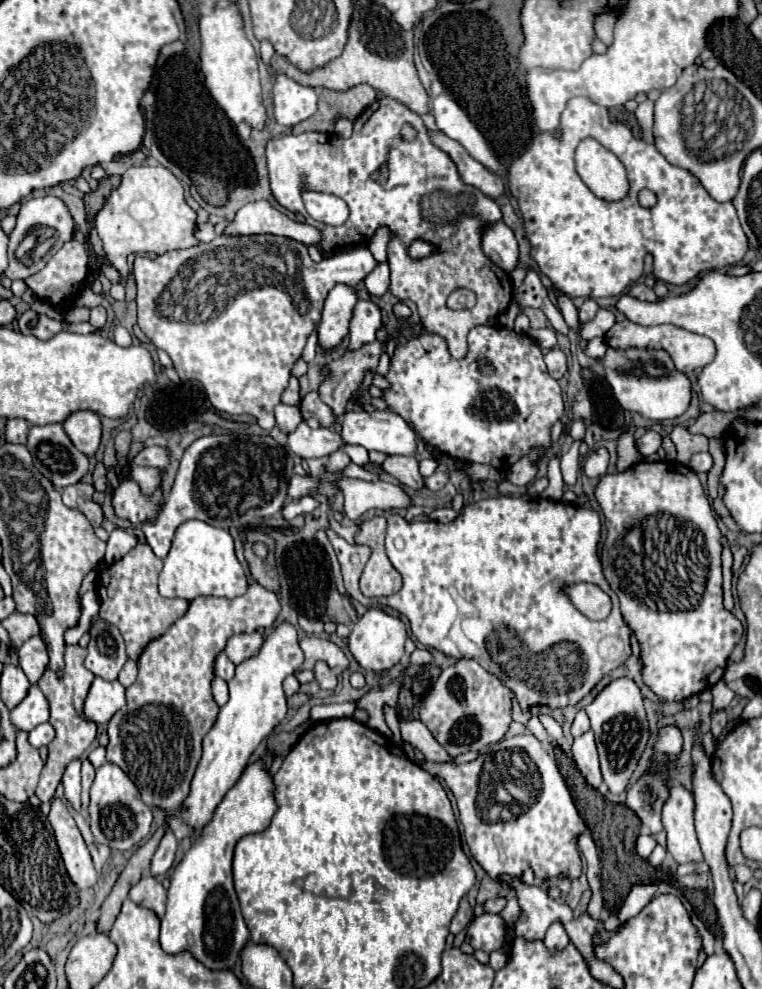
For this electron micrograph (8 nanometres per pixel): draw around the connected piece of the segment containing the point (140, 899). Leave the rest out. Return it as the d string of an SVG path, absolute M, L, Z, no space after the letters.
M143 876L131 890L129 890L129 898L143 906L153 910L159 918L163 918L165 914L165 902L167 902L167 892L165 888L153 878L153 876Z

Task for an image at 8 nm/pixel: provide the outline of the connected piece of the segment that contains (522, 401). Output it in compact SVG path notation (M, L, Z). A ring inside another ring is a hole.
M475 326L467 336L467 356L455 360L449 354L443 336L421 334L397 346L387 380L391 388L385 390L385 402L401 418L415 424L417 434L423 434L425 442L443 454L463 460L489 464L497 470L509 470L521 456L527 456L533 448L551 446L551 428L563 416L563 396L557 380L553 380L545 368L541 348L527 336L513 330L495 326ZM477 358L487 358L495 366L493 376L483 376L477 366Z

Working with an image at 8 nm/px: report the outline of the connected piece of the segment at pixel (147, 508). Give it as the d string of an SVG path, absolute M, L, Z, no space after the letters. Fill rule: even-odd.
M131 478L123 480L113 494L115 514L123 520L129 520L133 526L155 520L157 512L161 512L161 502L163 502L161 486L151 496L145 496L141 494L139 484Z

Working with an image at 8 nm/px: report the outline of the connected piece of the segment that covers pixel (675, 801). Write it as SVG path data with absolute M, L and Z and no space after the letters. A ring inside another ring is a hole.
M671 786L671 796L663 806L663 826L667 832L667 852L679 862L703 862L695 826L693 826L695 800L683 786Z

